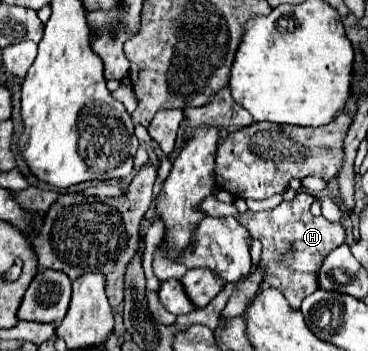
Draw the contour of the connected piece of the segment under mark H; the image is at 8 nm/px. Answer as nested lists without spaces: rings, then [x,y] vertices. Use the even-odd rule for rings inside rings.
[[[299,192],[291,202],[283,200],[277,208],[263,212],[263,214],[267,214],[263,218],[253,212],[239,214],[233,204],[227,204],[227,210],[225,210],[225,216],[235,216],[241,224],[245,224],[249,234],[263,244],[261,260],[257,262],[257,270],[263,272],[265,278],[263,278],[257,294],[267,288],[277,288],[287,298],[287,302],[293,310],[299,310],[301,302],[309,294],[319,290],[317,272],[319,272],[325,256],[331,250],[335,250],[339,244],[343,244],[347,238],[345,228],[341,224],[329,222],[323,216],[311,214],[309,208],[311,208],[313,200],[315,200],[315,196],[311,196],[309,192]]]

